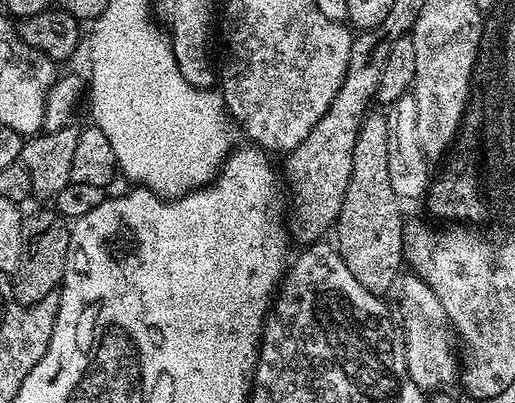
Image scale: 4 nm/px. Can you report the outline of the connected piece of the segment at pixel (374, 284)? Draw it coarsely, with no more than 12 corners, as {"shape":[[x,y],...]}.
{"shape":[[364,114],[333,224],[372,297],[400,278],[405,222],[387,116]]}

